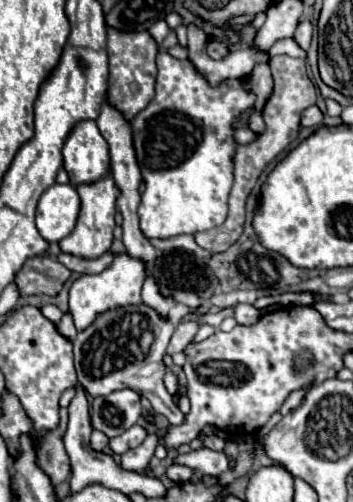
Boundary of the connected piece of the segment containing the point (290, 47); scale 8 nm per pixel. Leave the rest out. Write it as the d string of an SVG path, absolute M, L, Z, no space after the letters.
M293 39L277 41L277 43L269 49L269 55L271 55L271 57L273 57L273 55L279 55L279 53L305 53L305 57L307 57L307 51L305 51L305 49L301 49L301 47L299 47L299 43L297 43L297 41L293 41Z

